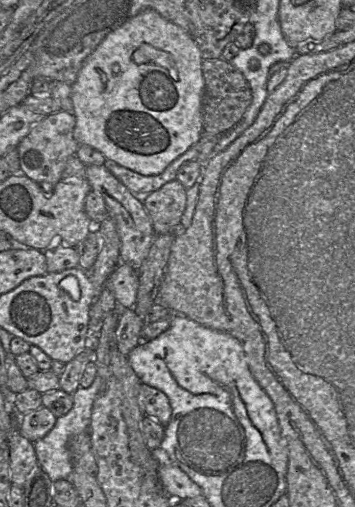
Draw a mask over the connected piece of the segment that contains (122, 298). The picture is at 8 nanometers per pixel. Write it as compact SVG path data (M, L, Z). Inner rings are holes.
M121 262L111 273L104 287L112 291L120 309L129 309L135 306L138 285L138 270Z

